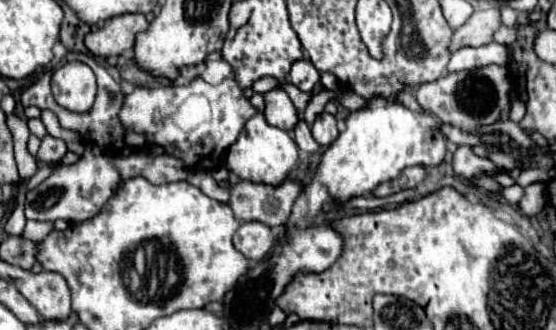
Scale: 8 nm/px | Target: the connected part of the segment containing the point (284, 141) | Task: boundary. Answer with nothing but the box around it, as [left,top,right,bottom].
[225,94,297,184]

